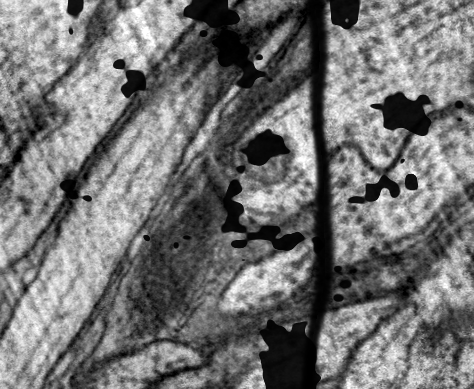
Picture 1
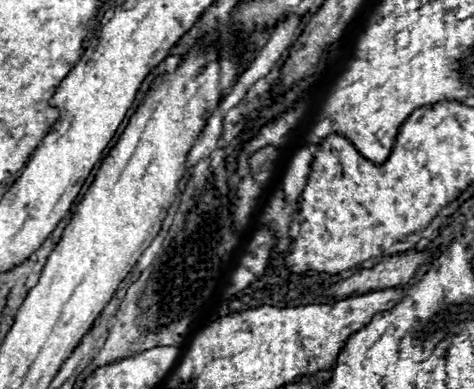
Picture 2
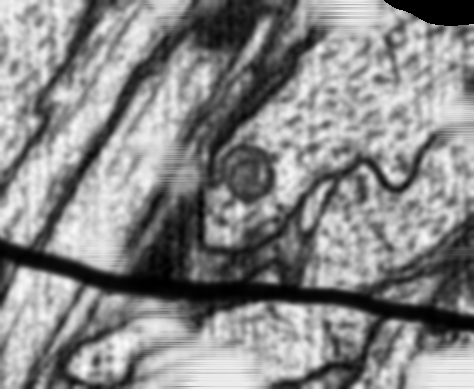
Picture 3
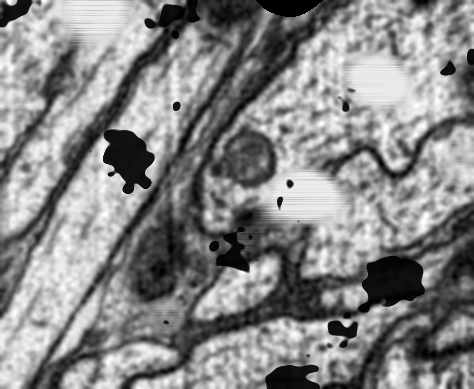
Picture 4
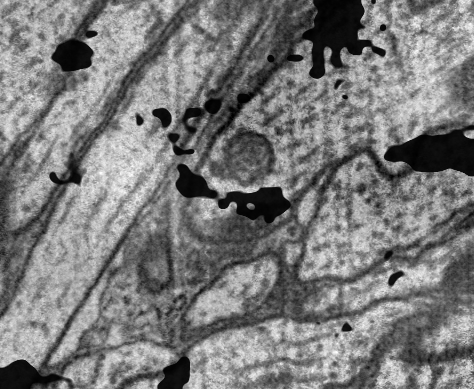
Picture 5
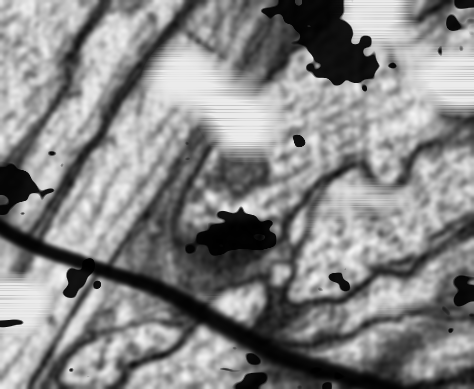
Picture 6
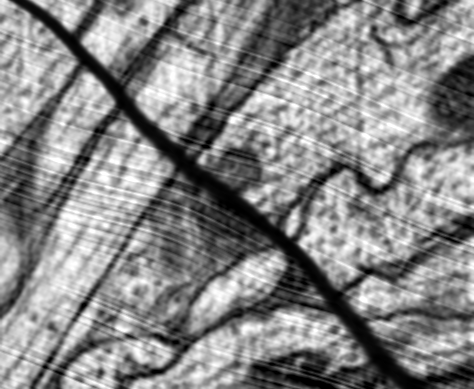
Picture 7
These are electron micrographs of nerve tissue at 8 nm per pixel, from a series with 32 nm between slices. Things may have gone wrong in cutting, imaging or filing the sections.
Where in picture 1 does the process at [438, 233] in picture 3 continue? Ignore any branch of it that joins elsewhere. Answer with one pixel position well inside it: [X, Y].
[352, 211]

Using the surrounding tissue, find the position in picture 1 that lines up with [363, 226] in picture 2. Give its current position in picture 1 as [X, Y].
[353, 229]

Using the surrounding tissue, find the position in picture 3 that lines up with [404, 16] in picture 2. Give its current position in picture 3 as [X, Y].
[430, 34]

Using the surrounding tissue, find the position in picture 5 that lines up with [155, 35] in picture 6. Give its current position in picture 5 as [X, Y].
[159, 26]

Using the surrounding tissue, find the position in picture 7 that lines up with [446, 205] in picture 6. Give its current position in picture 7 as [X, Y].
[438, 207]

